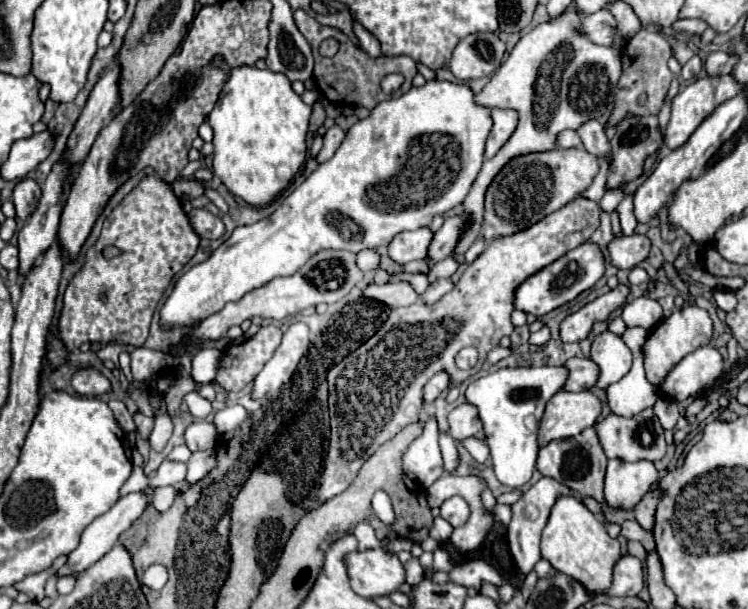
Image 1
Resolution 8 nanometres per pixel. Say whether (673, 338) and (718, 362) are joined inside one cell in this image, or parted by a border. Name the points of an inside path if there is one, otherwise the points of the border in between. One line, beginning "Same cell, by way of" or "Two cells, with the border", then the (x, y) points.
Two cells, with the border (659, 388), (666, 380), (669, 372), (673, 371), (674, 367), (686, 355), (704, 345), (710, 344)

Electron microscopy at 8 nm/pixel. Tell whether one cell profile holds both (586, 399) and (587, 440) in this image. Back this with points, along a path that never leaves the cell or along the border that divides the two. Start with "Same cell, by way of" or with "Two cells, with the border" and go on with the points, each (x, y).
Two cells, with the border (539, 446), (547, 445), (551, 440), (567, 439), (571, 436), (575, 437), (576, 435), (582, 433), (582, 431), (585, 431), (588, 427), (593, 427)

